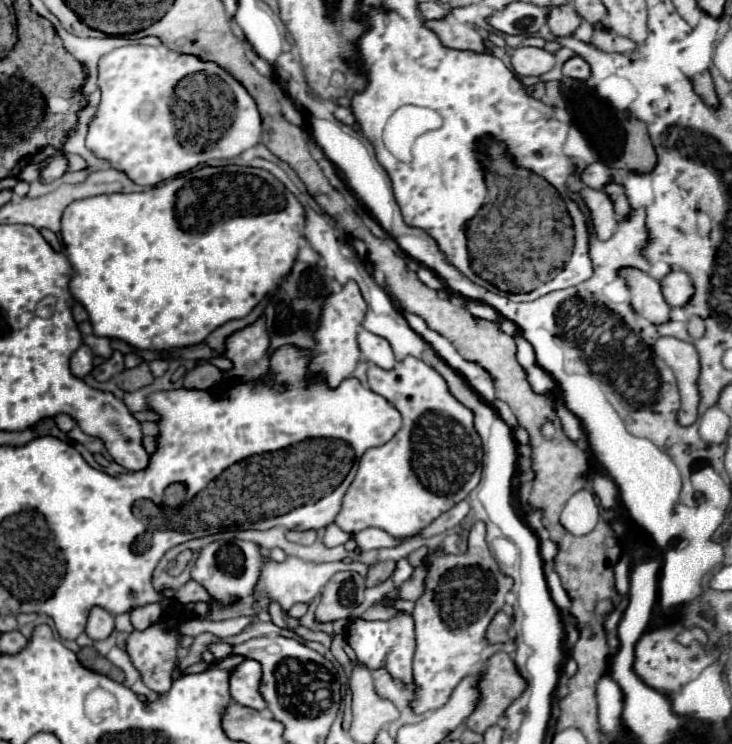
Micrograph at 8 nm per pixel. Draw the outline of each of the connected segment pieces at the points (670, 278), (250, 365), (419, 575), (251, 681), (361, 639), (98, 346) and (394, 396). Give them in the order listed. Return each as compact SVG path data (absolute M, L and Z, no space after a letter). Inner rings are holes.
M672 270L660 284L664 298L672 308L686 306L694 296L694 284L684 270Z
M262 318L250 326L246 326L244 330L238 330L236 334L232 334L226 340L226 358L230 358L234 362L234 368L230 372L226 372L226 376L236 376L242 380L254 380L260 376L268 374L268 334L266 330L262 330Z
M422 564L414 570L412 578L406 580L400 588L400 598L404 600L418 600L422 594L424 594L424 580L426 580L426 574L428 574L428 566Z
M244 660L230 678L232 700L262 712L266 708L266 702L258 690L260 678L262 678L262 664L256 660Z
M398 612L390 620L362 620L356 618L346 628L346 642L356 652L356 658L360 664L364 664L368 670L384 668L392 678L400 680L408 690L414 690L414 678L412 678L412 656L414 656L414 620L412 614Z
M82 322L78 324L80 332L82 332L82 338L84 338L84 344L92 348L92 352L100 358L110 358L112 356L112 348L110 348L110 340L108 338L100 338L92 332L92 326L90 322Z
M406 356L402 362L396 362L392 370L382 370L372 364L368 368L368 386L396 406L404 424L390 442L380 448L366 450L358 466L358 474L344 496L336 524L348 534L374 526L394 538L412 538L478 486L482 474L482 442L474 428L474 414L452 396L446 380L432 366L414 356Z

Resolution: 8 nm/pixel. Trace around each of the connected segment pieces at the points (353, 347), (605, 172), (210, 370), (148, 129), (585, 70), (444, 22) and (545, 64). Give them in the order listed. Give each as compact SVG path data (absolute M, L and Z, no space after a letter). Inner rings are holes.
M348 282L340 292L326 298L326 306L322 308L322 326L318 326L318 344L312 350L310 374L322 374L330 382L330 386L338 386L344 378L352 376L360 360L360 348L356 336L362 326L364 314L366 314L366 302L356 282Z
M594 162L594 164L590 164L590 166L582 172L582 182L584 182L588 188L604 190L604 186L612 182L610 168L608 168L606 164L602 164L602 162Z
M204 362L204 364L194 366L188 372L184 386L194 386L194 388L200 388L200 390L212 390L216 386L216 382L220 382L220 378L222 378L222 372L214 364Z
M122 46L122 48L108 52L106 56L102 56L98 60L98 88L100 88L100 104L98 104L98 112L94 114L94 118L88 124L86 148L92 150L98 158L108 160L114 170L124 172L132 182L136 182L140 186L156 186L168 178L174 178L178 174L184 174L184 172L196 168L198 164L204 164L212 158L236 158L244 150L248 150L260 142L260 114L258 114L254 98L224 68L220 68L214 62L204 62L198 56L178 54L178 52L168 50L166 46L158 46L158 48L156 46Z
M574 56L564 64L564 76L574 78L574 80L588 80L590 78L590 66L580 56Z
M452 14L440 18L440 20L426 20L424 22L446 48L458 48L458 50L472 50L472 52L484 52L486 44L482 34L472 24L458 22Z
M516 48L512 54L512 66L518 76L542 76L554 68L554 54L542 48Z

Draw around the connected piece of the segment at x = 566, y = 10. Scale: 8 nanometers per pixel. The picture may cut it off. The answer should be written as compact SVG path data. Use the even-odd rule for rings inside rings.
M572 4L556 6L556 8L550 10L548 26L550 26L554 36L570 36L570 34L574 34L574 30L580 26L580 22L582 22L582 18L576 14Z

